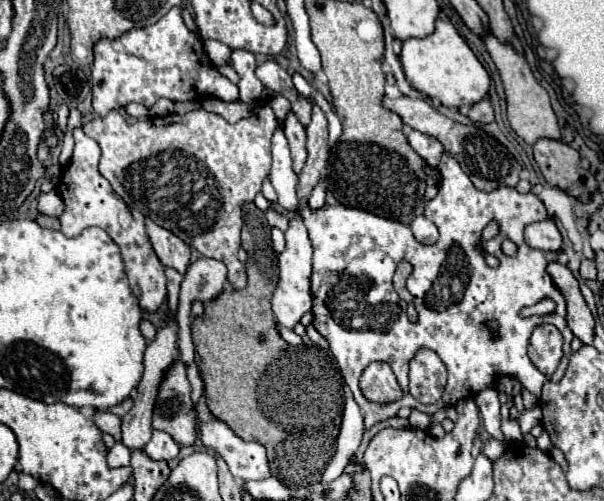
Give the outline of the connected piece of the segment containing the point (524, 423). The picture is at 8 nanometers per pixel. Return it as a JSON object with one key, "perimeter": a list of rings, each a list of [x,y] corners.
{"perimeter":[[[535,406],[535,408],[531,408],[531,410],[525,410],[525,412],[521,414],[521,418],[519,418],[519,426],[521,426],[523,436],[529,434],[529,430],[531,430],[535,424],[539,424],[539,420],[541,420],[541,408],[539,408],[539,406]]]}

